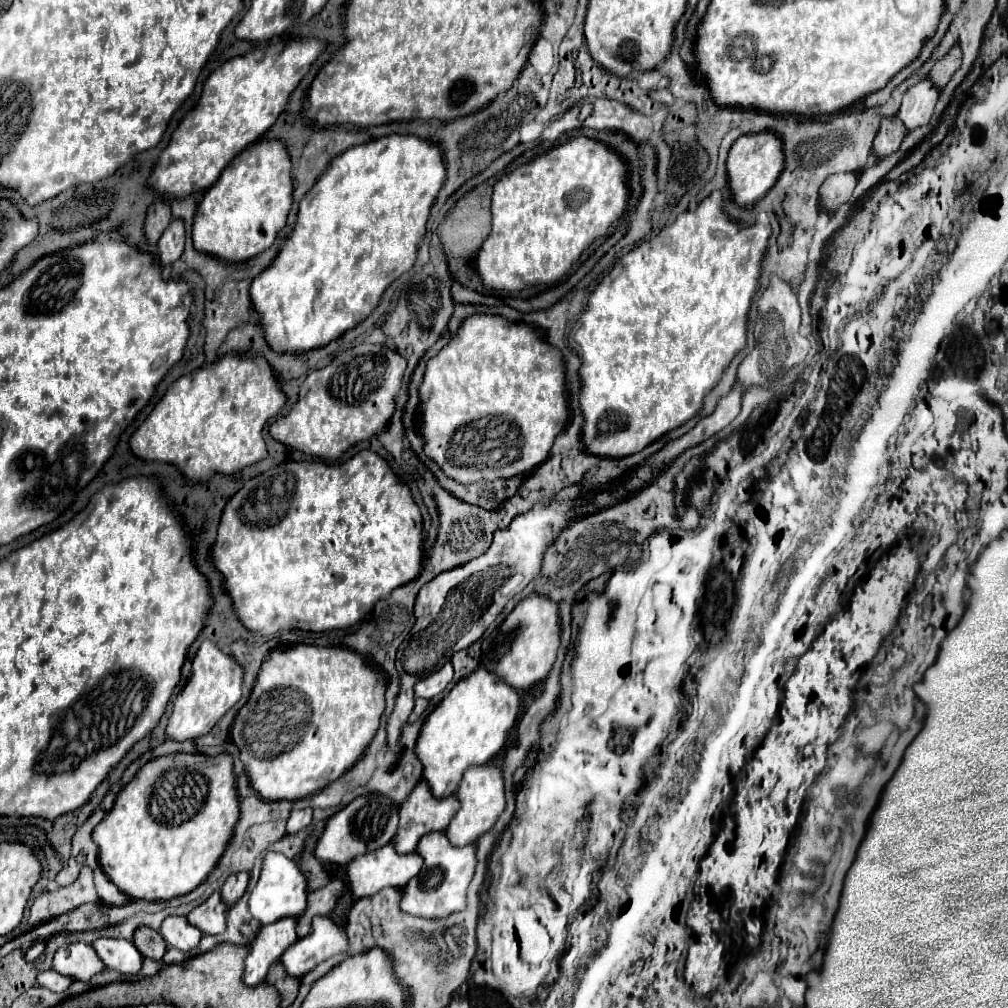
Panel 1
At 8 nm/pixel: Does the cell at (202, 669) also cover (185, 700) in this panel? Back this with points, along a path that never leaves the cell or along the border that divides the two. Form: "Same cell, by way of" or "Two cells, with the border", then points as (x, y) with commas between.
Same cell, by way of (196, 686)

